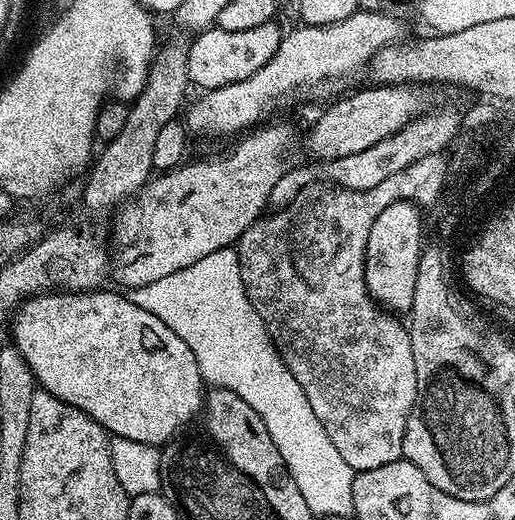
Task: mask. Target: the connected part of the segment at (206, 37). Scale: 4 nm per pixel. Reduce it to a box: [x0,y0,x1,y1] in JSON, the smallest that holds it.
[189,21,281,91]

